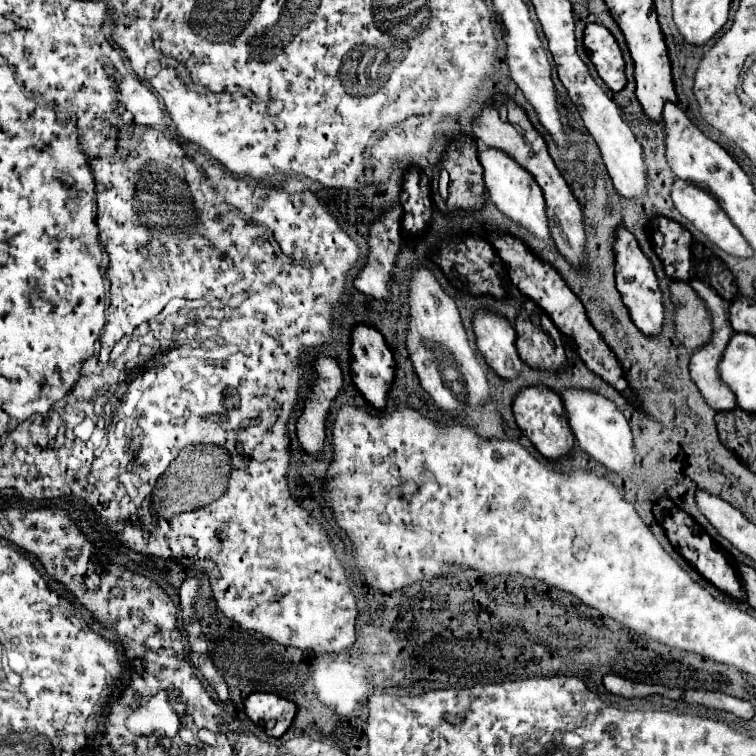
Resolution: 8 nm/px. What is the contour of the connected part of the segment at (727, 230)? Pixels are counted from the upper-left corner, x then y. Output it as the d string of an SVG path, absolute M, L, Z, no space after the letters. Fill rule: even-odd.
M676 178L676 180L674 180L674 186L672 186L672 202L674 202L676 210L678 210L684 218L688 218L688 220L690 220L710 242L714 242L718 248L722 248L724 252L728 252L728 254L732 254L732 256L740 256L740 258L752 256L754 250L750 248L750 244L746 242L746 238L734 228L732 220L722 212L720 204L714 200L714 196L710 196L708 192L704 192L702 188L698 188L698 186L694 186L694 184L686 182L686 180Z

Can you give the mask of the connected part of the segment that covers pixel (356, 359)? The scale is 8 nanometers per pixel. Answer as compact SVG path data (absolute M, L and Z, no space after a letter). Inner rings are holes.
M358 324L352 328L350 372L352 372L352 380L354 380L356 388L364 394L364 398L372 406L382 410L386 406L386 394L388 394L390 384L394 380L394 360L392 360L392 352L390 352L384 336L368 324Z

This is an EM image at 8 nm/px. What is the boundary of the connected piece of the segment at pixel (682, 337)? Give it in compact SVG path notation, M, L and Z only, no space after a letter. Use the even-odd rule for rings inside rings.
M672 280L670 300L674 304L676 338L688 350L696 350L706 344L712 336L712 322L704 302L696 296L692 286L684 280Z

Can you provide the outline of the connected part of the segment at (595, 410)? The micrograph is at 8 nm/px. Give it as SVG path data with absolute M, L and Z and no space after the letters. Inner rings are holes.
M566 388L560 392L560 396L568 418L568 426L576 436L578 446L606 468L622 476L632 476L634 472L632 432L624 414L614 406L614 402L594 390L582 390L582 388Z

